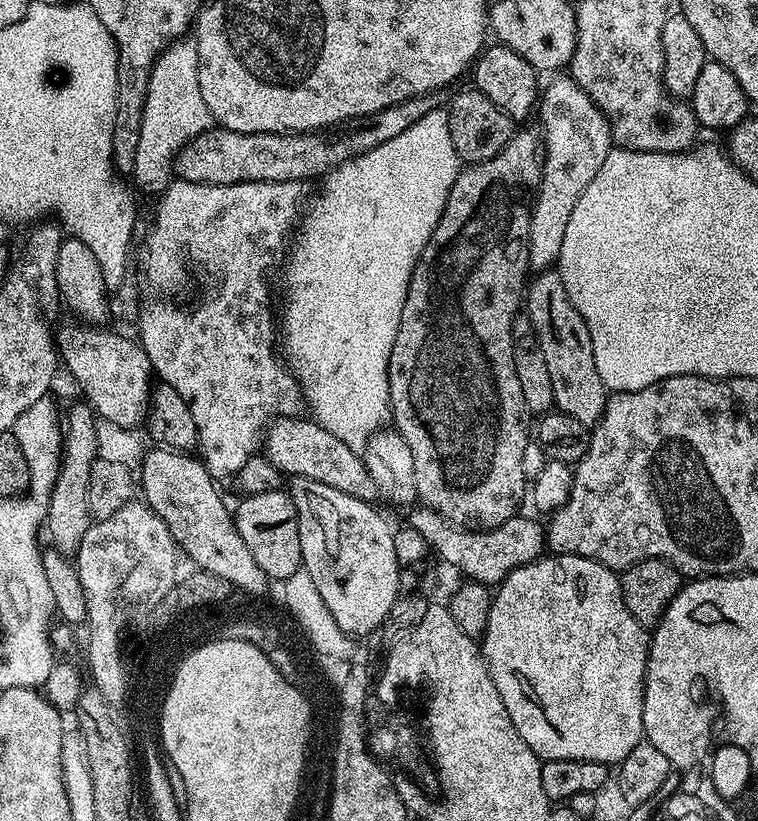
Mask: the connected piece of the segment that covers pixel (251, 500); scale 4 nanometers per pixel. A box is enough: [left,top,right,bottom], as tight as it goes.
[234,491,302,582]

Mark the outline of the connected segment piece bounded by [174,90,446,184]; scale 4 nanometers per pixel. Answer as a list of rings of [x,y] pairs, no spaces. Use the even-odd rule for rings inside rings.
[[[437,90],[435,92],[428,92],[424,96],[415,96],[409,100],[398,102],[394,106],[386,106],[386,110],[375,112],[369,116],[356,116],[353,120],[343,120],[340,124],[334,124],[331,128],[322,128],[318,132],[235,132],[229,128],[222,128],[213,126],[208,131],[198,134],[191,140],[187,146],[181,150],[174,161],[174,172],[177,177],[186,182],[198,182],[199,184],[241,184],[242,182],[270,182],[271,184],[281,184],[287,180],[295,180],[297,182],[309,182],[317,176],[323,178],[328,173],[333,172],[338,166],[345,164],[347,160],[358,158],[362,154],[366,154],[370,150],[374,150],[378,146],[382,146],[382,142],[390,142],[390,138],[398,138],[398,134],[403,134],[405,130],[410,130],[410,126],[414,126],[414,122],[418,122],[418,118],[426,118],[426,114],[430,114],[435,108],[444,108],[446,104],[445,93]]]

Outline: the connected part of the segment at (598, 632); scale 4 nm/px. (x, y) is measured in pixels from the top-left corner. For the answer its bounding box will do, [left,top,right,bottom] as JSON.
[482,554,649,766]

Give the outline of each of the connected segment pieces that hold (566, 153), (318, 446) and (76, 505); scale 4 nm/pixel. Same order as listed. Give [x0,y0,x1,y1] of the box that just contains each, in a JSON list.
[[528,78,614,270],[262,418,380,501],[46,403,98,557]]

